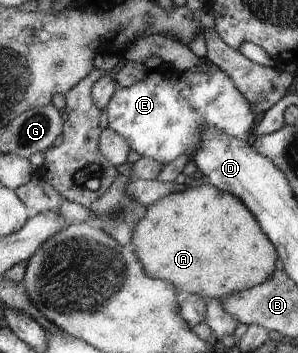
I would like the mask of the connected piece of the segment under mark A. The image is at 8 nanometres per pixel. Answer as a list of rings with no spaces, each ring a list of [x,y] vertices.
[[[213,185],[187,187],[164,196],[147,208],[144,216],[135,223],[131,243],[147,274],[154,279],[173,283],[181,297],[197,295],[210,299],[223,298],[260,285],[272,277],[280,265],[276,247],[253,216],[240,198]]]

